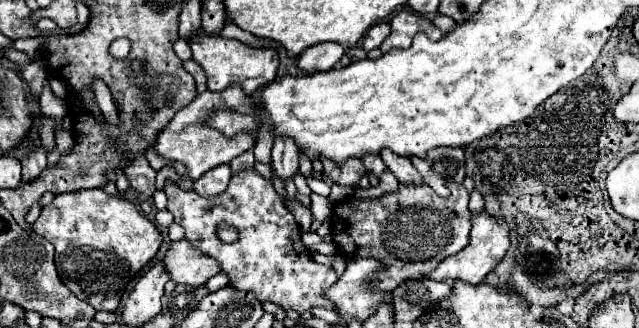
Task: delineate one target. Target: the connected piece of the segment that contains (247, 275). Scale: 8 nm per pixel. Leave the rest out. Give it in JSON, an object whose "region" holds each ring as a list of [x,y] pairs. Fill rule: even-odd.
{"region":[[[256,171],[234,173],[228,189],[216,197],[200,197],[196,191],[182,191],[174,183],[166,183],[164,193],[168,195],[166,209],[174,215],[174,223],[186,229],[186,241],[220,263],[220,271],[230,279],[230,287],[252,291],[258,301],[272,301],[284,309],[310,311],[324,307],[336,311],[336,305],[324,295],[336,283],[336,271],[312,261],[310,251],[300,239],[300,227],[294,215],[262,175]],[[220,223],[232,225],[238,231],[238,241],[220,241]]]}

